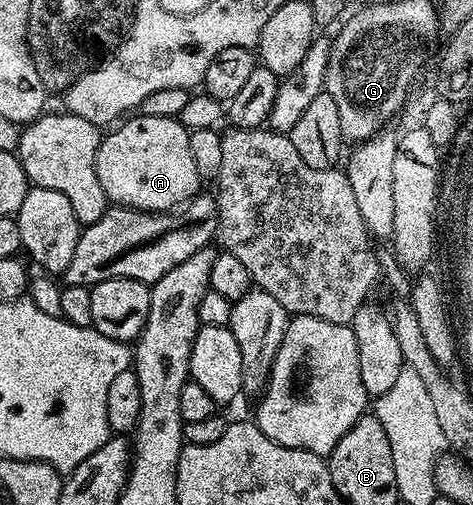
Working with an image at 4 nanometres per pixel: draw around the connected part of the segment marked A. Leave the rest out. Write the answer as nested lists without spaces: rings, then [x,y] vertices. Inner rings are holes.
[[[133,116],[113,127],[118,129],[110,128],[110,133],[101,138],[97,174],[106,198],[117,207],[165,213],[198,196],[200,189],[197,188],[203,185],[203,179],[195,171],[191,156],[190,130],[176,117]]]

